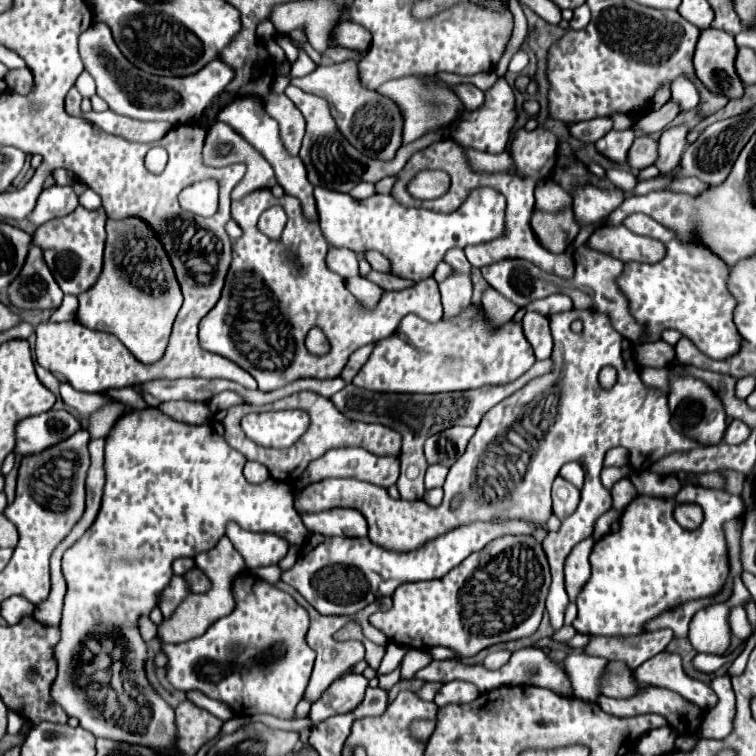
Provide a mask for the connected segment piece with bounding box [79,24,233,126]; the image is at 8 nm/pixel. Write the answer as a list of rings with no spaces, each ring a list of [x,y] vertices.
[[[91,24],[79,36],[79,56],[83,60],[85,72],[89,72],[97,84],[97,96],[101,96],[113,112],[137,120],[165,120],[173,126],[197,122],[203,114],[203,108],[209,106],[211,100],[233,80],[233,70],[221,60],[211,60],[197,74],[181,78],[143,72],[121,54],[109,28],[101,24]]]

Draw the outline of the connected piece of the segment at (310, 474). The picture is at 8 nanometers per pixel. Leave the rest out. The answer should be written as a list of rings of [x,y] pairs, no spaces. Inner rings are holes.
[[[339,448],[339,450],[329,450],[321,458],[313,460],[313,464],[307,466],[307,470],[301,474],[301,484],[311,484],[319,482],[325,478],[355,478],[361,482],[369,482],[381,488],[389,488],[397,482],[399,478],[399,458],[377,458],[375,454],[363,450],[363,448]]]

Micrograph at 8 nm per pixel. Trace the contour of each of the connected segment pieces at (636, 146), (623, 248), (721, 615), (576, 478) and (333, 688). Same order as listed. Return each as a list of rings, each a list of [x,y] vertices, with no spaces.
[[[639,136],[639,138],[635,138],[633,146],[629,148],[627,164],[633,170],[641,170],[641,168],[651,166],[655,162],[655,158],[657,158],[657,142],[651,140],[649,136]]]
[[[605,226],[595,230],[585,242],[591,250],[627,262],[659,262],[665,256],[661,242],[629,232],[625,226]]]
[[[733,578],[733,592],[729,600],[699,610],[689,622],[689,640],[693,648],[697,652],[723,654],[729,648],[729,624],[727,624],[729,608],[741,606],[747,600],[751,600],[751,596],[743,586],[741,578]]]
[[[569,462],[569,464],[565,464],[565,466],[561,468],[559,476],[565,478],[567,482],[571,482],[573,486],[581,488],[581,486],[583,486],[583,476],[585,476],[585,474],[583,474],[583,468],[581,468],[577,462]]]
[[[345,674],[337,678],[319,700],[311,704],[309,718],[319,724],[335,714],[345,714],[353,710],[365,694],[365,688],[369,686],[369,680],[361,674]]]

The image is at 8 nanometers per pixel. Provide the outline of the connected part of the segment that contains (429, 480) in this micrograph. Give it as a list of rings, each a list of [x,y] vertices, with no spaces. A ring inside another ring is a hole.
[[[439,464],[429,466],[429,468],[427,468],[427,474],[425,474],[425,488],[443,486],[445,476],[447,476],[447,468],[445,468],[445,466],[439,466]]]

